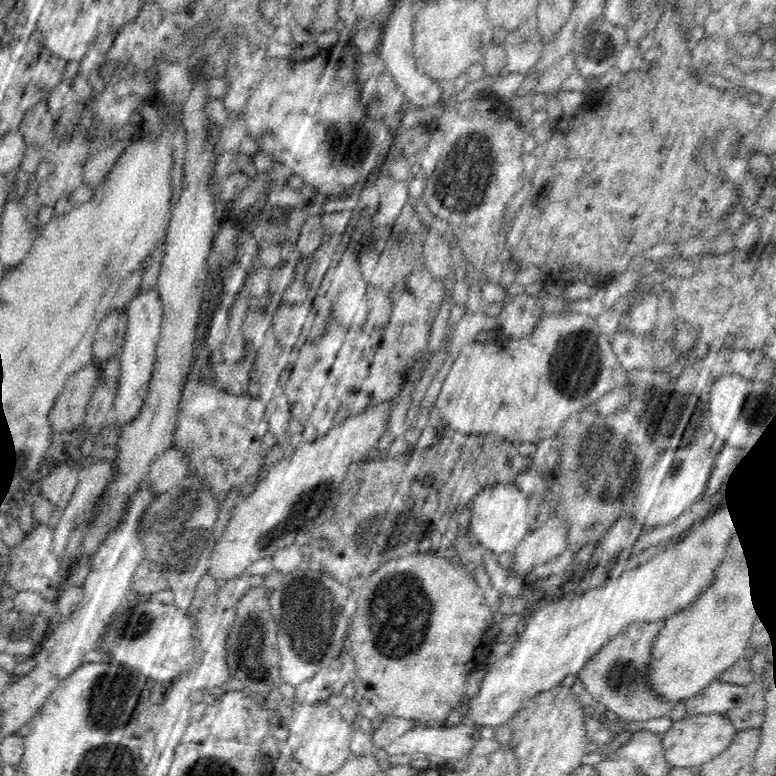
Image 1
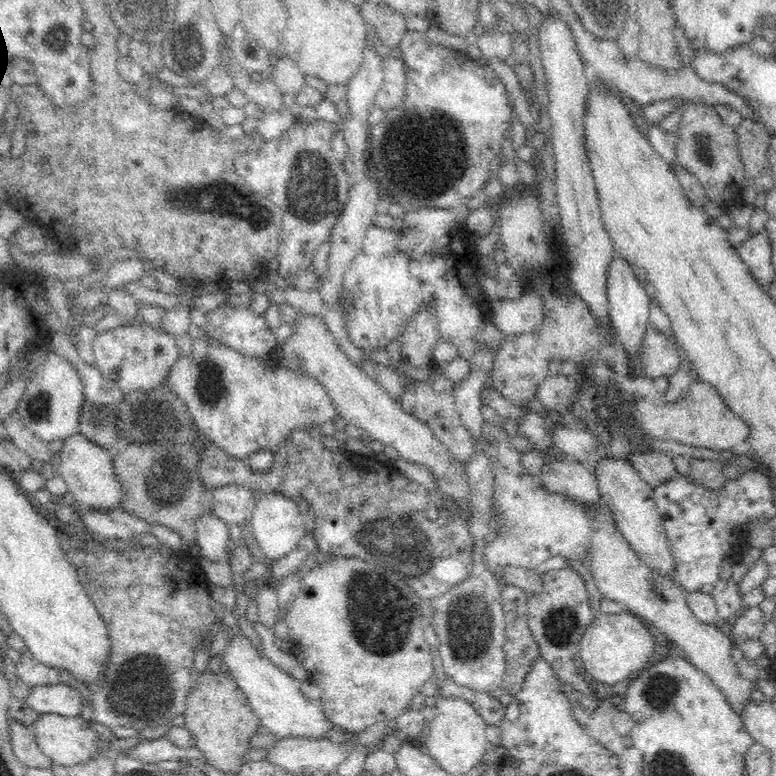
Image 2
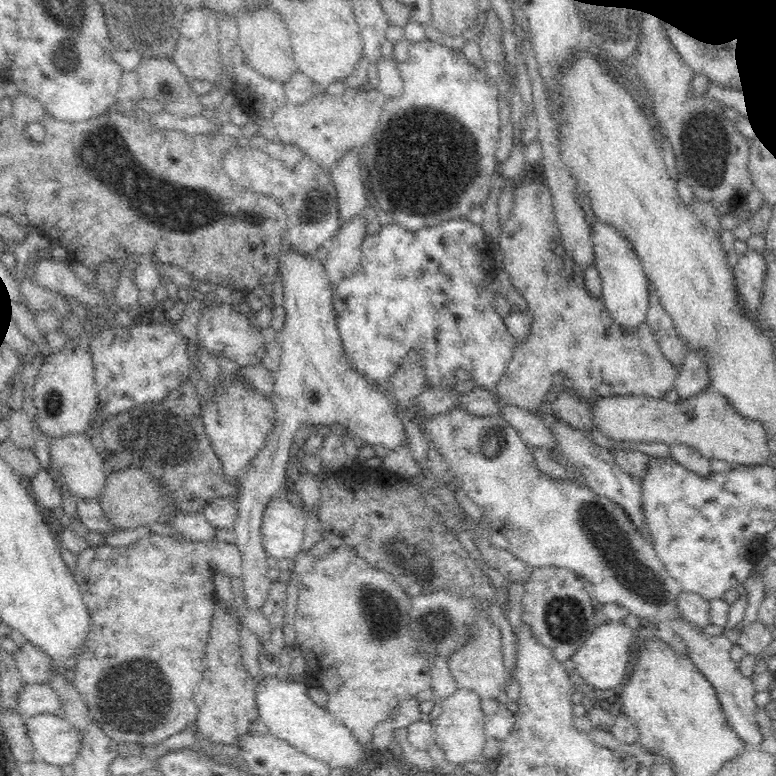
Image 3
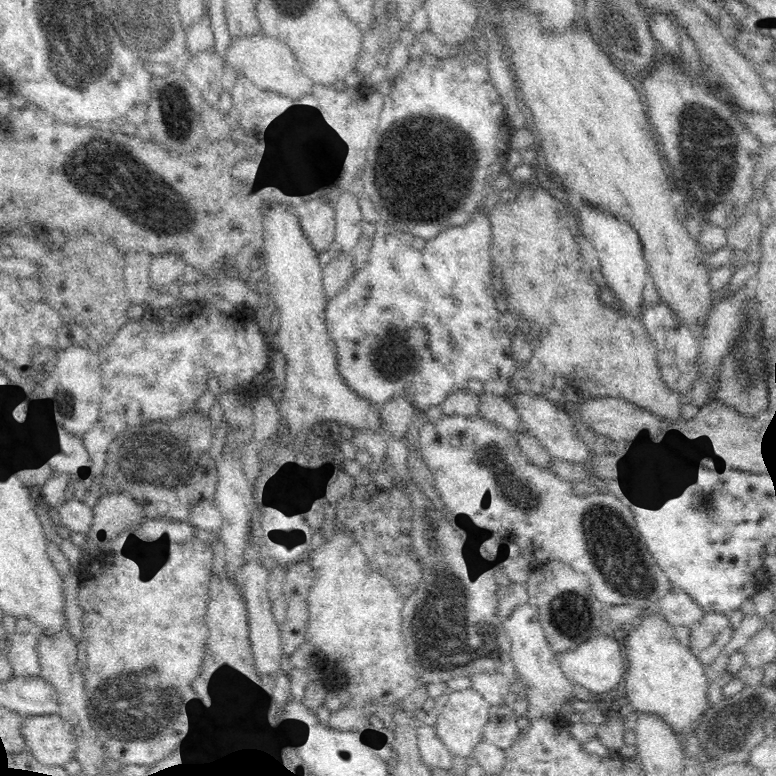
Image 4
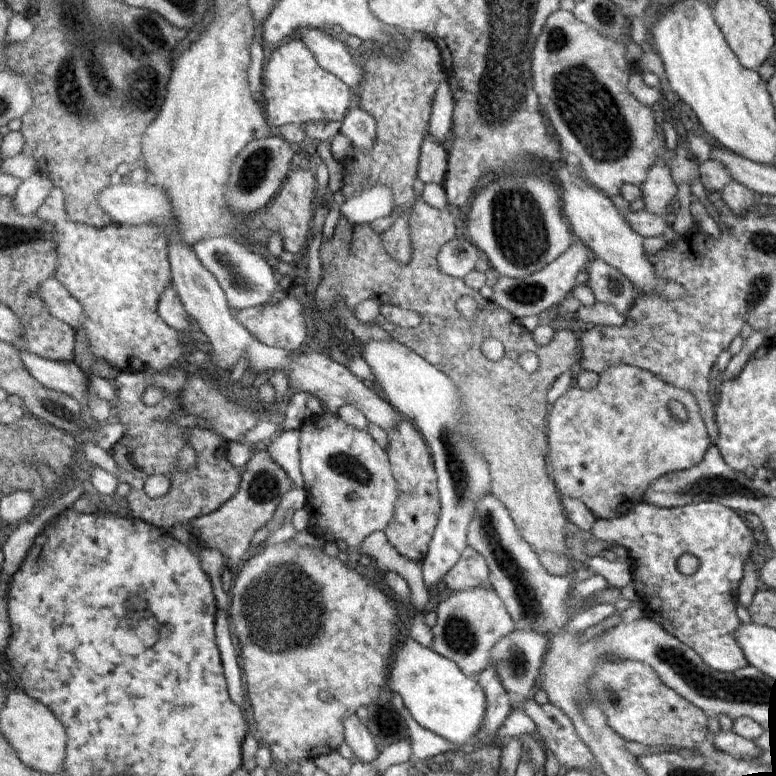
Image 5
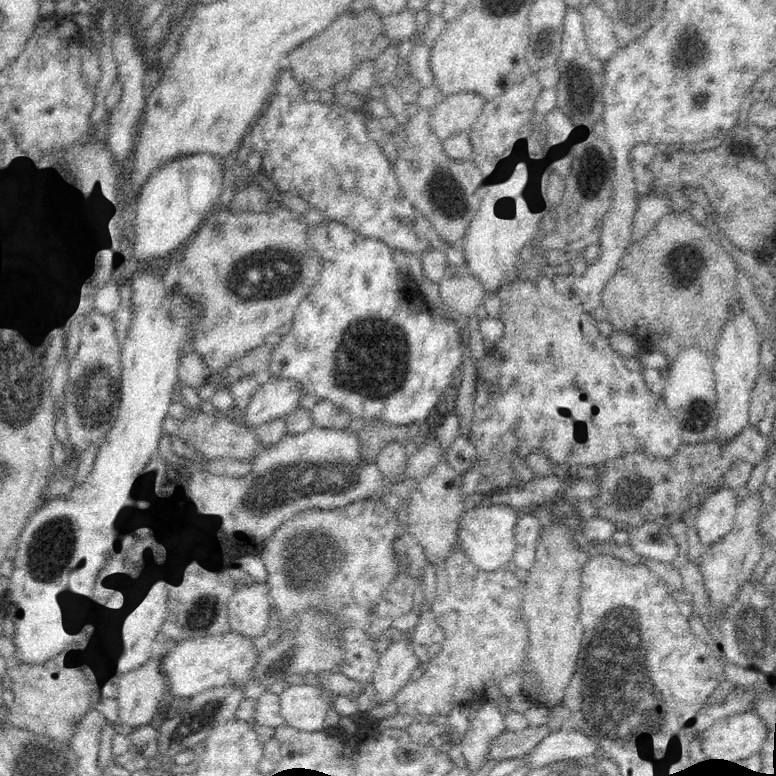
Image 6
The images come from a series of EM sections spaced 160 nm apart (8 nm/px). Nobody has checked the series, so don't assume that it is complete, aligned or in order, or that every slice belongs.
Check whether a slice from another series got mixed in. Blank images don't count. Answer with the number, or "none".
5

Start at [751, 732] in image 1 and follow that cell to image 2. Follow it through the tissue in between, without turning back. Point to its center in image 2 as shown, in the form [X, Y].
[23, 741]

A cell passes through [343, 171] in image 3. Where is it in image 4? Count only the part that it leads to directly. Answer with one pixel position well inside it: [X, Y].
[349, 223]

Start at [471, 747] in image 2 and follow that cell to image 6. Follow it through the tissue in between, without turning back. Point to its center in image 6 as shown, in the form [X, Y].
[305, 708]

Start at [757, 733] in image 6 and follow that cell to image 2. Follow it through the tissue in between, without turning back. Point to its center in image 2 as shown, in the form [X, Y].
[65, 741]

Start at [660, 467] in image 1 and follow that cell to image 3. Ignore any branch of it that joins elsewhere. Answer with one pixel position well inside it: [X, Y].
[85, 473]

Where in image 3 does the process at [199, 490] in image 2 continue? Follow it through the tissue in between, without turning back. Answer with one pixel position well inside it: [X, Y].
[131, 500]

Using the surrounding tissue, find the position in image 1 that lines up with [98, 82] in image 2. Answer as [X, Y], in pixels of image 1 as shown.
[677, 82]

